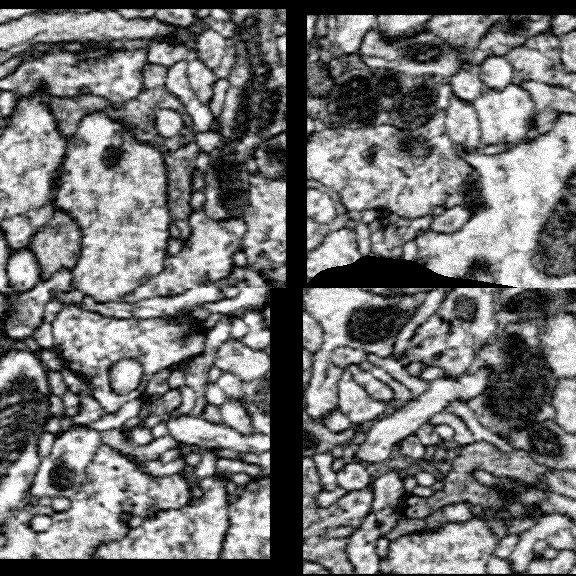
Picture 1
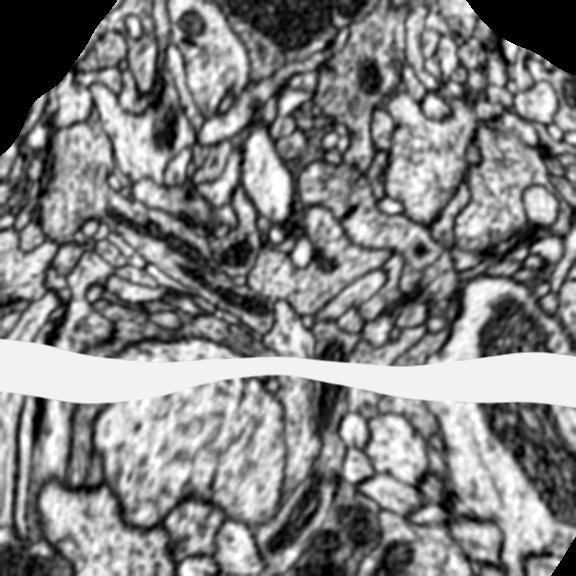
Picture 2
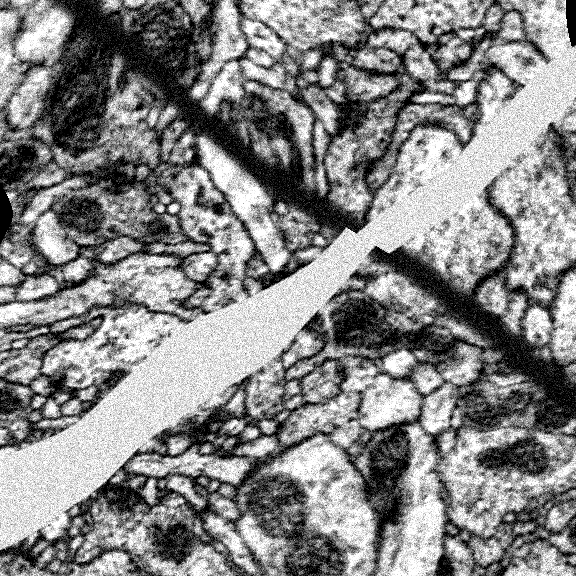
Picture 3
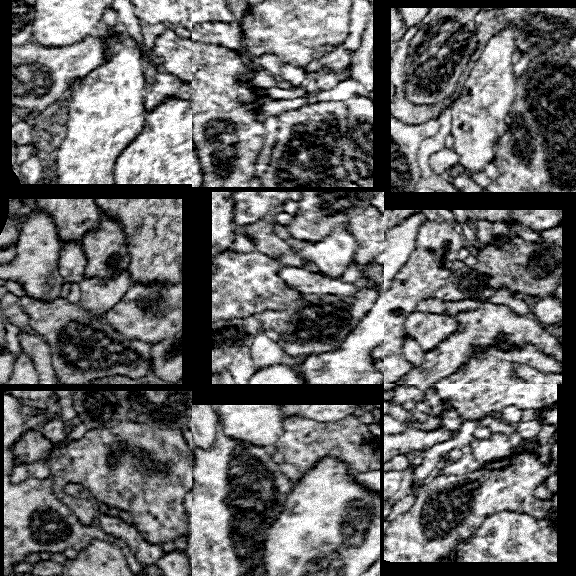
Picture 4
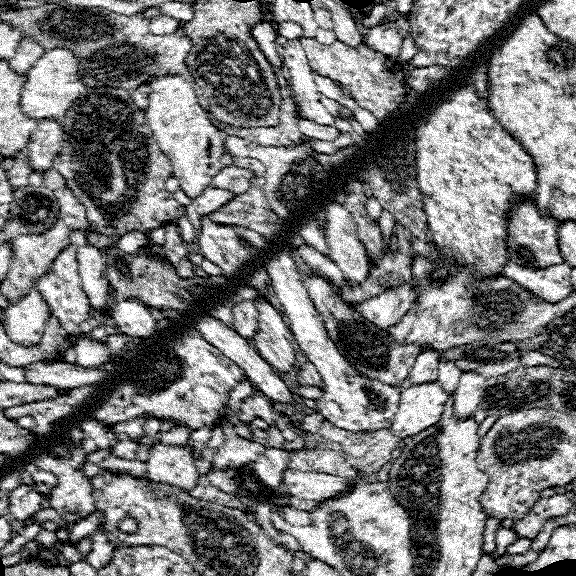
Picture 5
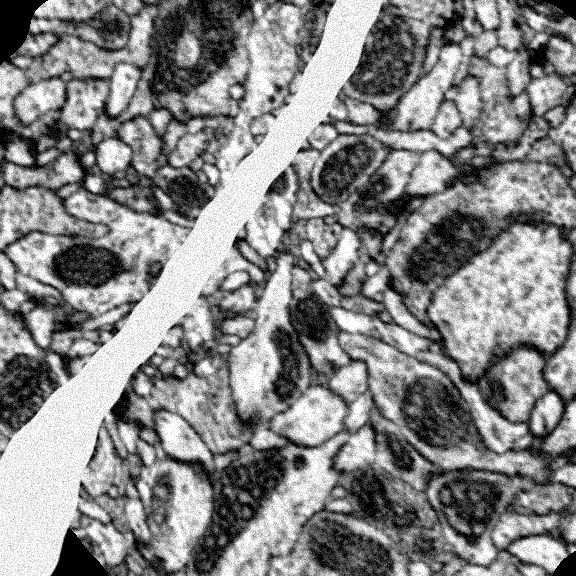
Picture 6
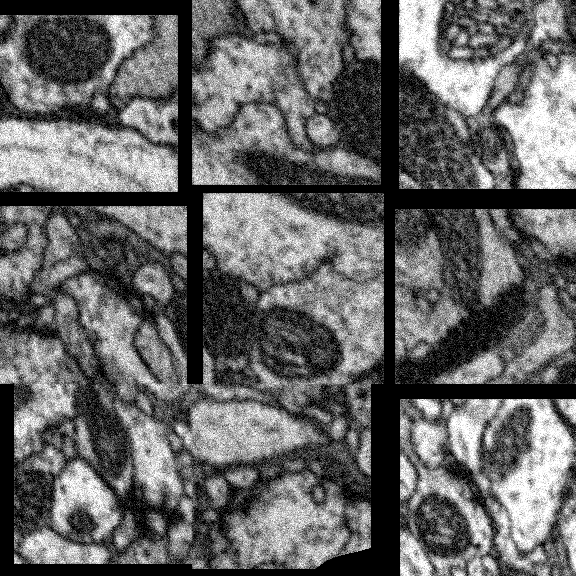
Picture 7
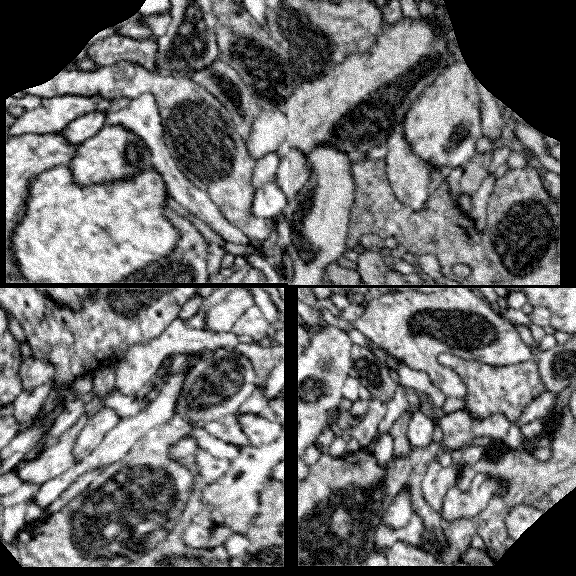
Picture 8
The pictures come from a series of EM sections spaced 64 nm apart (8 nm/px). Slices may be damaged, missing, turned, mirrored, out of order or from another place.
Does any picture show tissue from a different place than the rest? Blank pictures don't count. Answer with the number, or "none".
7

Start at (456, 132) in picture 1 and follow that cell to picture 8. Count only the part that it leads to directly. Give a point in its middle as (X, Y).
(270, 131)

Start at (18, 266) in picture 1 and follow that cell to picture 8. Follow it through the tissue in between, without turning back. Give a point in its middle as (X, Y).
(80, 130)

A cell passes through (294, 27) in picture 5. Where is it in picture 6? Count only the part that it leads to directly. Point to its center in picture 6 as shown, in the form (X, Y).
(454, 32)

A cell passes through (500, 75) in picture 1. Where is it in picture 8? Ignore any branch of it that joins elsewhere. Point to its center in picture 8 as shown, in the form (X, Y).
(270, 201)

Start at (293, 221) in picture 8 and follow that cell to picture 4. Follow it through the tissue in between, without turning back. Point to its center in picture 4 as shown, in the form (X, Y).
(344, 376)

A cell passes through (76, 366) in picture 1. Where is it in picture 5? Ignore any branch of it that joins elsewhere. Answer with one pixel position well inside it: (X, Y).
(176, 375)

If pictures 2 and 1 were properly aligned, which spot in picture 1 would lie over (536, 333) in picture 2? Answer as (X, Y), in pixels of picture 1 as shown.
(14, 450)

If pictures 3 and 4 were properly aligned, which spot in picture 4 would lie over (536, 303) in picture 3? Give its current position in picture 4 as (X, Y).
(74, 253)

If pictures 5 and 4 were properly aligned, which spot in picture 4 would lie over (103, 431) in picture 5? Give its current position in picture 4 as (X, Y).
(551, 411)

